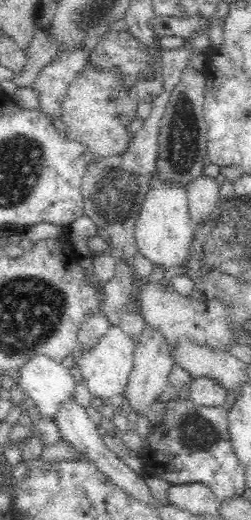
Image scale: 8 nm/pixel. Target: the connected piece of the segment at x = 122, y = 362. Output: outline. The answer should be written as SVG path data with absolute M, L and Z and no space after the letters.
M110 326L105 335L101 335L95 347L85 349L81 357L74 358L75 364L82 375L83 383L89 388L90 394L107 402L113 395L121 395L128 385L129 375L133 371L133 349L135 341L132 340L120 326Z

